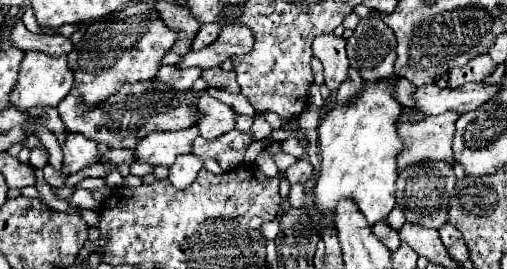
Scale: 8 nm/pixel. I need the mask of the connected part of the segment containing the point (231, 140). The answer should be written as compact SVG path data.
M238 129L228 131L224 137L218 139L202 139L198 137L192 145L192 155L204 159L216 159L222 171L232 171L244 161L244 151L248 145L252 145L254 139L248 137L248 133L242 133Z

